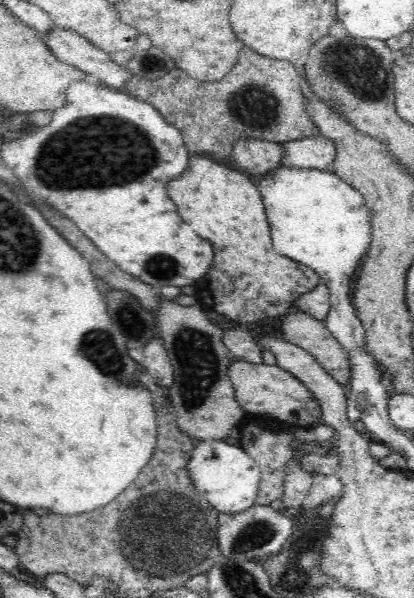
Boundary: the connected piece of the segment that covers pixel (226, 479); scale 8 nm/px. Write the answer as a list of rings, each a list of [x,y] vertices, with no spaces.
[[[223,440],[196,442],[188,469],[197,493],[205,498],[220,515],[242,513],[255,505],[261,482],[261,471],[241,446],[229,445]]]

